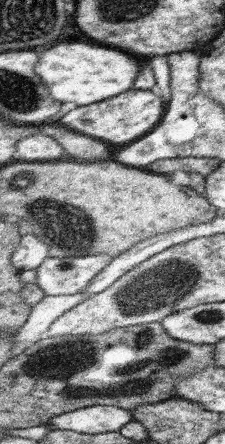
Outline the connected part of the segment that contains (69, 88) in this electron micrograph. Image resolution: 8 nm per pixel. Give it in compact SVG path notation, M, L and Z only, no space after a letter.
M60 43L50 49L38 47L40 63L38 73L50 87L54 99L62 103L78 103L80 105L92 105L110 97L116 97L124 91L130 91L134 87L134 81L138 79L142 65L140 58L130 57L134 53L122 53L118 49L108 47L94 47L86 43Z

